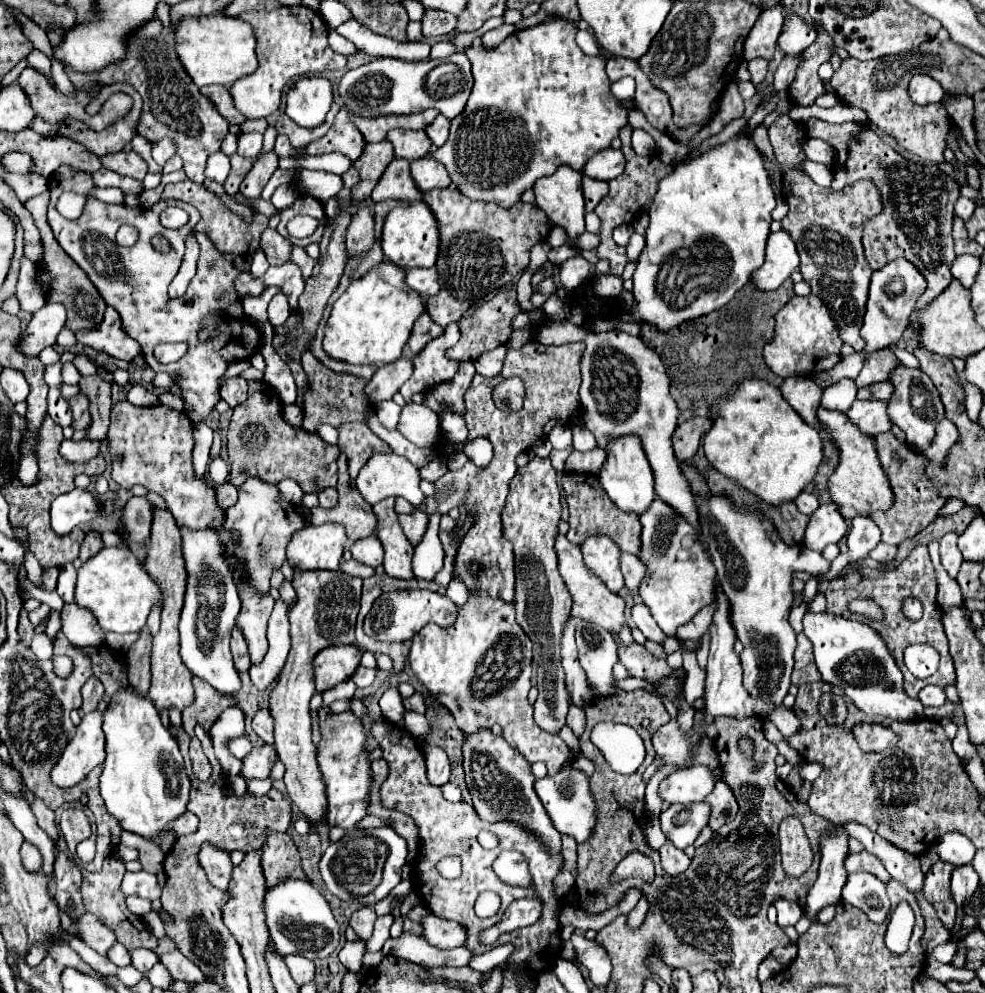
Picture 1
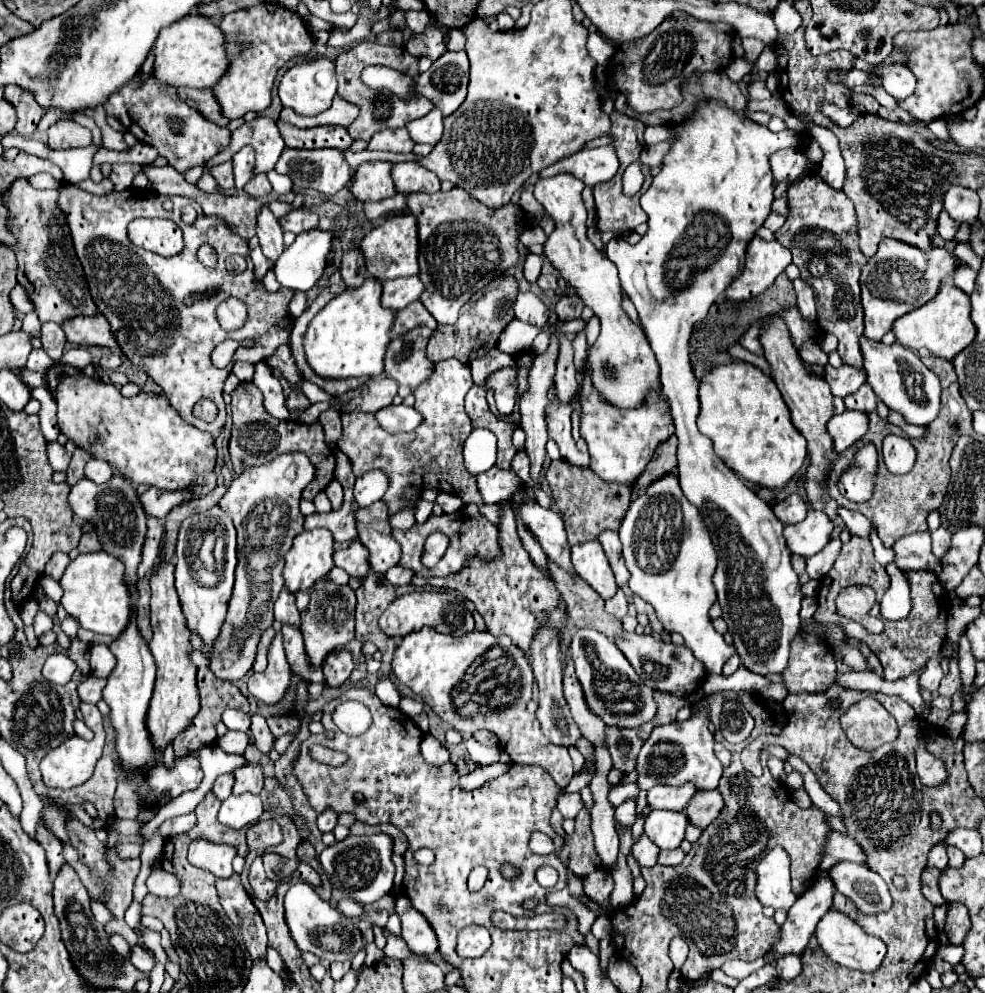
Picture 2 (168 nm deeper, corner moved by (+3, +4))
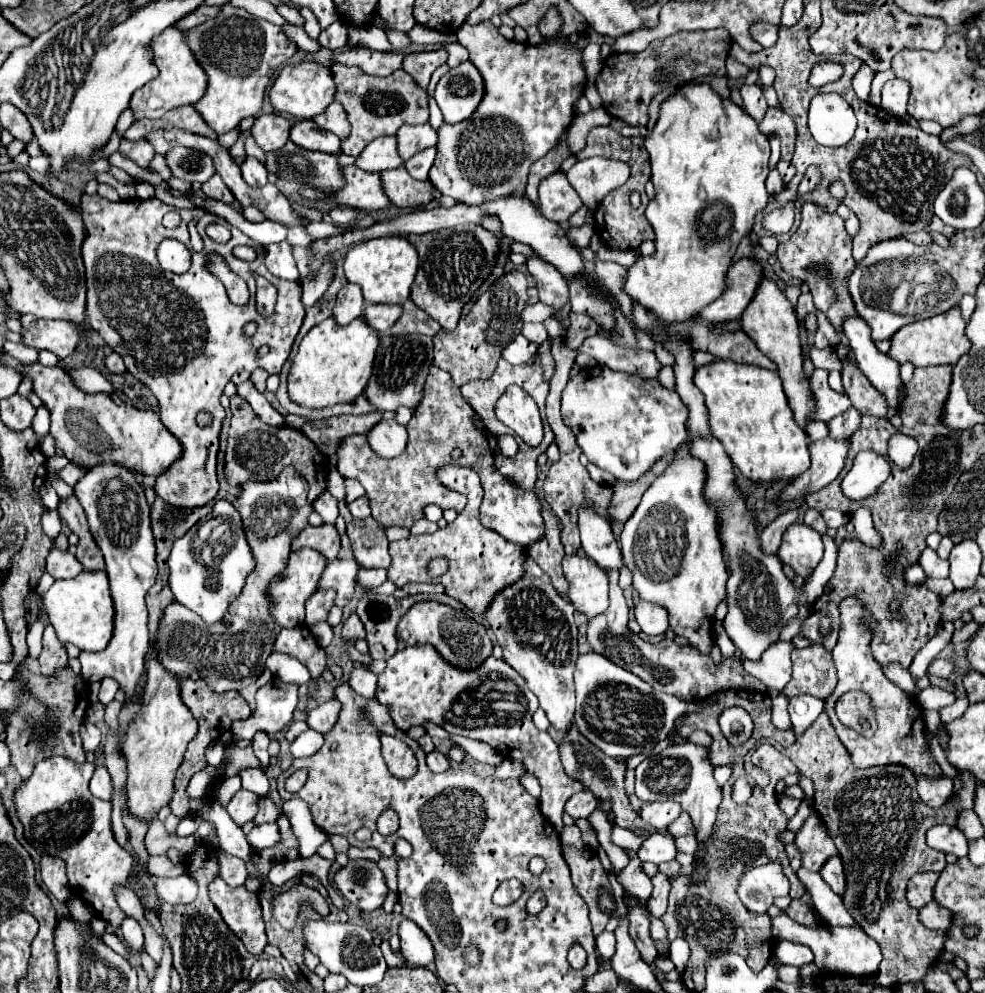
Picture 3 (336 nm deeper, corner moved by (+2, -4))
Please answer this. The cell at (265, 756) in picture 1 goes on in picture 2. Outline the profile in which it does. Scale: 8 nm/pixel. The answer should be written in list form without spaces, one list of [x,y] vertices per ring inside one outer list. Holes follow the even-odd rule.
[[[246,763],[246,767],[238,767],[238,771],[234,771],[236,783],[232,793],[260,793],[262,785],[264,785],[264,773],[262,773],[262,765],[260,763]]]

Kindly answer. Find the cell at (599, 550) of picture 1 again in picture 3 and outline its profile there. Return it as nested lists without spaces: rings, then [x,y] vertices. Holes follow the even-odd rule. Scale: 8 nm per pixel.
[[[565,555],[561,567],[569,581],[567,597],[579,613],[591,619],[609,607],[607,575],[589,557]]]

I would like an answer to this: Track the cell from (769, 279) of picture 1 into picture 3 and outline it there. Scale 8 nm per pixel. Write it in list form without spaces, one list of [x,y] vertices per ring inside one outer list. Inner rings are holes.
[[[741,259],[727,271],[727,287],[719,299],[709,303],[697,317],[709,323],[727,323],[739,319],[755,295],[763,269],[755,259]]]

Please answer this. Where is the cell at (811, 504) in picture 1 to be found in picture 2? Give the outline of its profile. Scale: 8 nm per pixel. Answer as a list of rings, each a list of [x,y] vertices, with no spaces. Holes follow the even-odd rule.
[[[792,493],[790,497],[786,497],[784,501],[774,505],[774,513],[784,525],[792,525],[792,523],[798,523],[798,521],[802,521],[806,517],[808,503],[800,495]]]

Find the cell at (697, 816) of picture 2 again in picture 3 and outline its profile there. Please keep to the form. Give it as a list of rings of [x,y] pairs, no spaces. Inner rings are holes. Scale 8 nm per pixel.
[[[681,813],[679,819],[675,819],[675,823],[669,825],[667,831],[671,831],[671,837],[681,837],[681,835],[693,835],[695,829],[693,829],[693,825],[691,825],[689,815],[687,815],[687,813]]]

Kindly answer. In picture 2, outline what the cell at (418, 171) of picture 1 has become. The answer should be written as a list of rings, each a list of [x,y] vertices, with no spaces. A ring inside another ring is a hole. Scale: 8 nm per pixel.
[[[394,163],[392,179],[396,189],[404,195],[418,193],[418,191],[434,193],[440,189],[440,179],[418,163]]]

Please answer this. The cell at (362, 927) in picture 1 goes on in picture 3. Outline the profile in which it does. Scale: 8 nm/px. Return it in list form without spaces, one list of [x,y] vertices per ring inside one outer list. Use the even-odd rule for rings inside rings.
[[[383,941],[383,943],[381,943],[381,951],[383,951],[385,961],[387,961],[389,967],[403,967],[403,965],[405,965],[403,955],[401,955],[401,953],[393,953],[391,947],[389,947],[389,941]]]

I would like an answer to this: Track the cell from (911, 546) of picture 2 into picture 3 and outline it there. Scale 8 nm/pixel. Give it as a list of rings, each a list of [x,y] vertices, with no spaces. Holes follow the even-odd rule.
[[[925,549],[919,557],[919,565],[925,569],[925,573],[933,579],[947,579],[949,577],[949,561],[939,559],[939,555],[933,549]]]

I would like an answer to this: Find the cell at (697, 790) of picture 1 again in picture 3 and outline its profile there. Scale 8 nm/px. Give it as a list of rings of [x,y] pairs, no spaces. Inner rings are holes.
[[[653,801],[641,807],[641,819],[657,829],[667,829],[683,809],[675,801]]]

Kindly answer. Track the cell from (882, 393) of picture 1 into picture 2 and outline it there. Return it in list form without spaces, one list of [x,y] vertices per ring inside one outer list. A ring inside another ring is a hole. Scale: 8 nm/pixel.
[[[864,383],[854,395],[848,395],[844,399],[846,403],[846,409],[856,409],[856,411],[874,411],[876,409],[876,395],[872,391],[872,387],[868,383]]]

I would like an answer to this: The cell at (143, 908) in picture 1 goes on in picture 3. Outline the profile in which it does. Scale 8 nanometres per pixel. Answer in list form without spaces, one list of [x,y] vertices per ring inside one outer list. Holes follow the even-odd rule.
[[[49,757],[45,761],[41,761],[35,769],[33,775],[23,781],[13,795],[13,803],[15,803],[15,811],[19,821],[23,823],[25,829],[25,839],[29,845],[33,845],[41,855],[51,855],[51,857],[61,857],[67,865],[67,877],[69,877],[69,885],[75,897],[83,899],[89,907],[95,909],[95,913],[109,925],[113,925],[115,929],[119,929],[121,921],[125,919],[125,913],[119,909],[117,901],[115,901],[115,885],[117,883],[125,883],[129,873],[131,873],[131,863],[133,857],[127,849],[123,849],[115,837],[113,837],[113,829],[111,829],[111,803],[103,801],[103,799],[95,799],[89,791],[89,781],[91,775],[95,771],[93,763],[73,763],[71,759],[65,757]],[[73,803],[73,811],[65,811],[65,805]]]

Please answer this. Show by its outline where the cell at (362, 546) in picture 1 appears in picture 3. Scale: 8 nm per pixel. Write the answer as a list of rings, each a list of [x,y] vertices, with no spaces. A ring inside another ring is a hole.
[[[335,559],[327,563],[327,569],[321,575],[317,589],[335,589],[337,591],[335,605],[345,607],[351,601],[357,585],[355,583],[357,571],[359,571],[359,565],[355,559]]]

